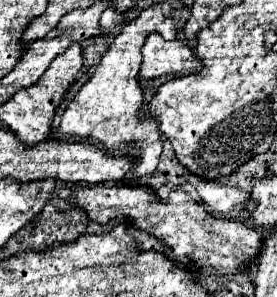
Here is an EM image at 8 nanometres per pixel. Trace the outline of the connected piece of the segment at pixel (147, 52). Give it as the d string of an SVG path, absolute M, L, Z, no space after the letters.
M158 33L148 35L148 39L142 47L142 55L144 55L144 61L142 61L140 77L144 77L144 79L186 73L188 69L190 70L188 74L195 73L203 65L184 41L180 41L180 39L166 41Z

